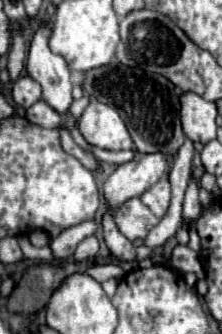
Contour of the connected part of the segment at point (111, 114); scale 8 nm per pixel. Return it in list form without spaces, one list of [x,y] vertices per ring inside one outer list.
[[[91,101],[85,107],[77,127],[85,137],[85,141],[93,147],[107,149],[107,151],[133,149],[133,141],[119,113],[113,107],[103,105],[99,101]]]

